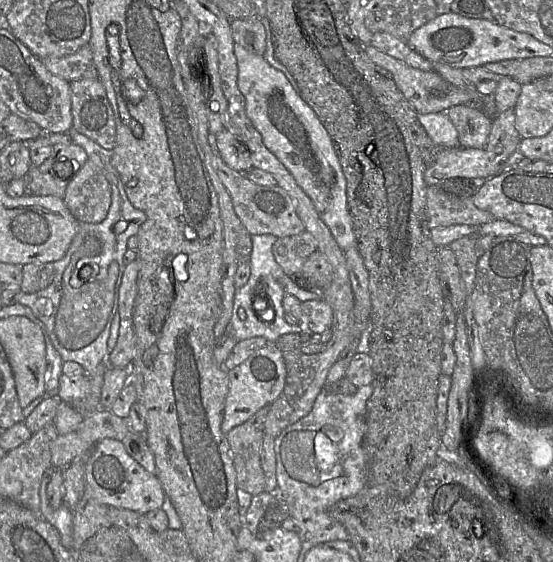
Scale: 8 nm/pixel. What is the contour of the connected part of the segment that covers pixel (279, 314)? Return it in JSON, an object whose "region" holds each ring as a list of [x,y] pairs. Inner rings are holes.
{"region":[[[270,234],[252,235],[253,275],[244,286],[237,289],[234,295],[232,316],[228,324],[227,333],[236,341],[252,337],[263,337],[269,344],[274,344],[279,337],[286,334],[306,333],[305,327],[289,325],[285,319],[283,298],[291,294],[301,302],[321,298],[319,291],[308,291],[298,287],[293,279],[286,275],[276,262],[272,249],[277,237]]]}

